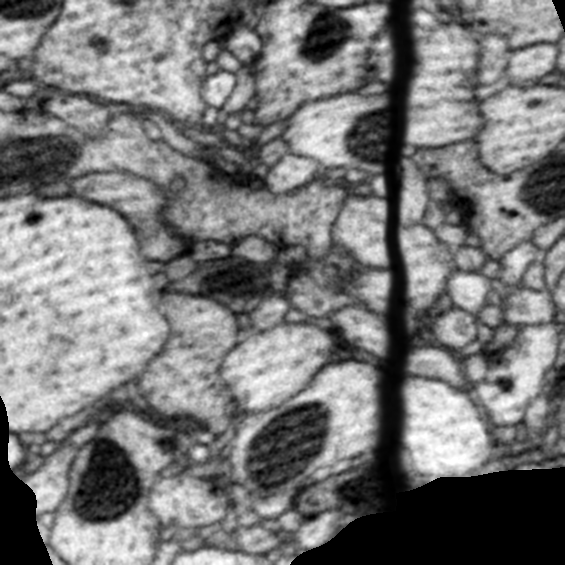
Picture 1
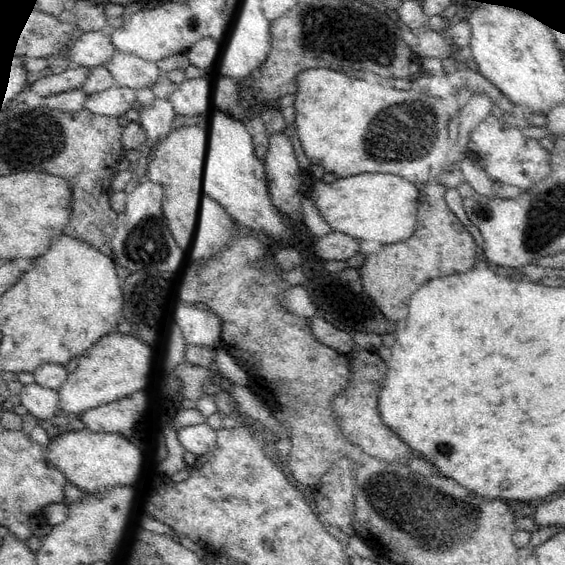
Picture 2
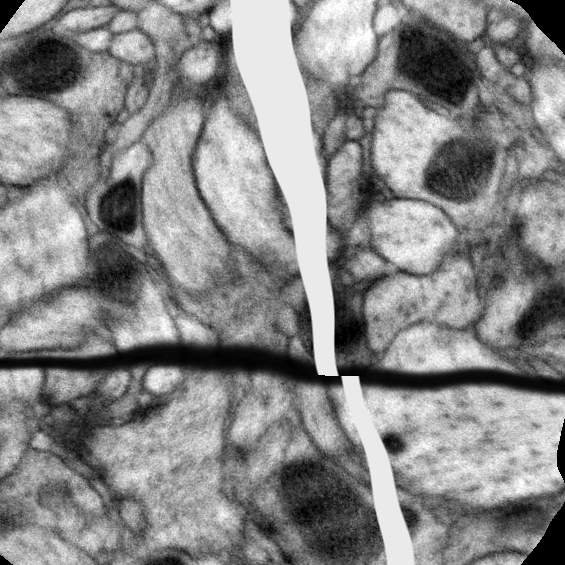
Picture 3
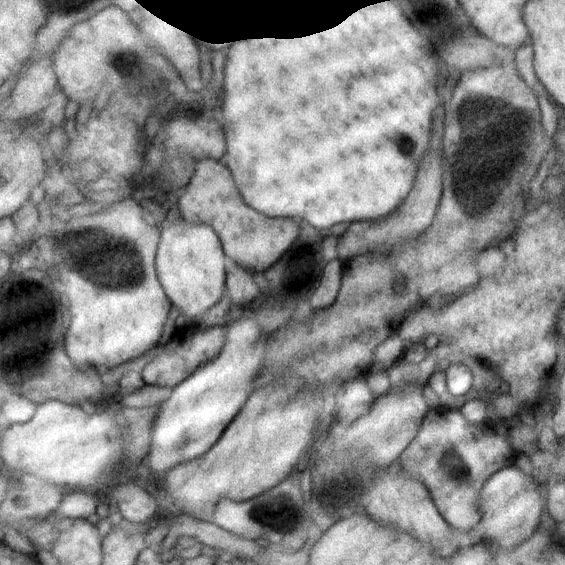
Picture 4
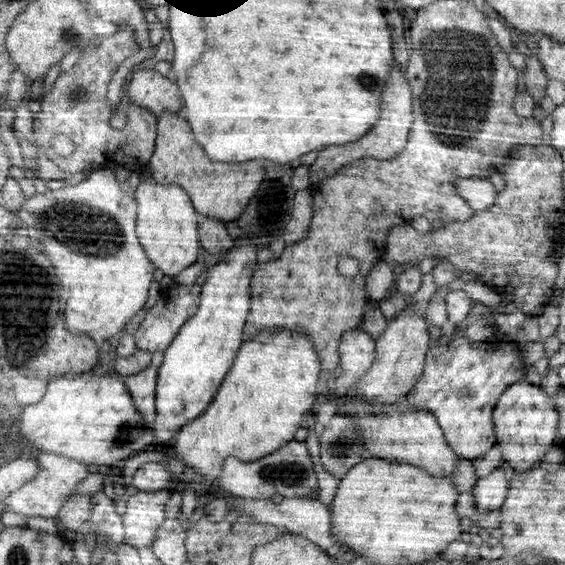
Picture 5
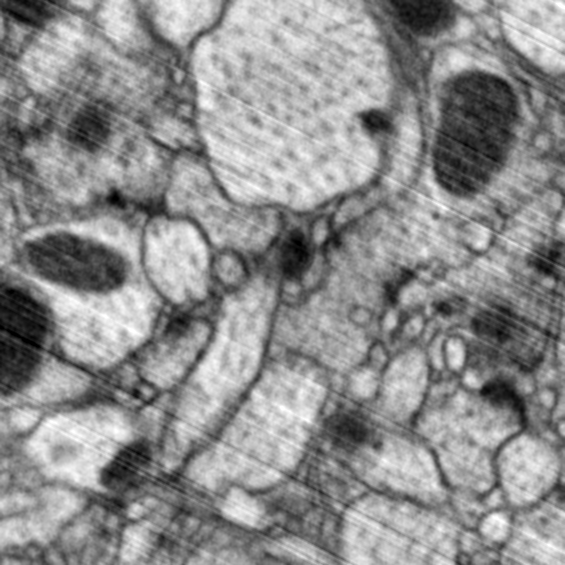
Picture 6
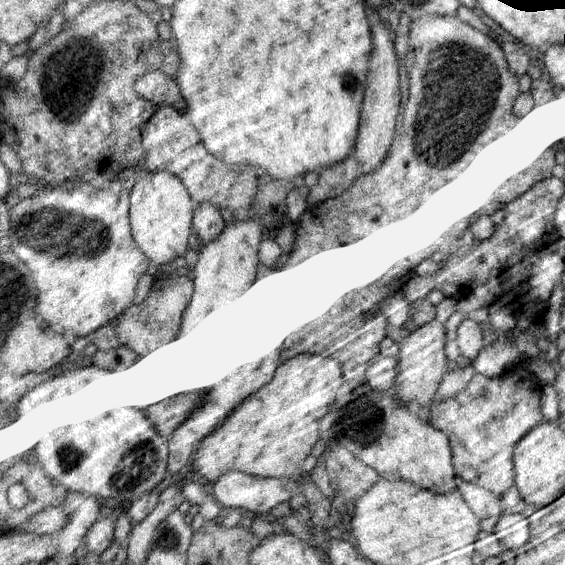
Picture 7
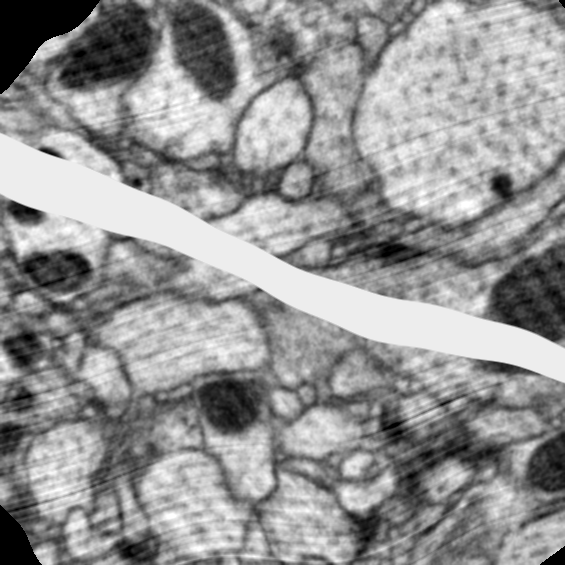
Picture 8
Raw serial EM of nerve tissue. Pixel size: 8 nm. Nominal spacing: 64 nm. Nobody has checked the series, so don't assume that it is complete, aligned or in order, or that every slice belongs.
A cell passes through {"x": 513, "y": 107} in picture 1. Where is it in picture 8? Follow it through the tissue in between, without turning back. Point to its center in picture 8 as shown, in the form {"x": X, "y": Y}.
{"x": 62, "y": 461}

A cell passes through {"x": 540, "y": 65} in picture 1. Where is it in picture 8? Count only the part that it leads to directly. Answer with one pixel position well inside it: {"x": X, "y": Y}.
{"x": 82, "y": 542}

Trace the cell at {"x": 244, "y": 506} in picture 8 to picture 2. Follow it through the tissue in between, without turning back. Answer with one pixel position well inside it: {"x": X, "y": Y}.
{"x": 68, "y": 300}

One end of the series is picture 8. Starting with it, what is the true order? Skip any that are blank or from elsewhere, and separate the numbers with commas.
8, 7, 6, 5, 4, 3, 2, 1

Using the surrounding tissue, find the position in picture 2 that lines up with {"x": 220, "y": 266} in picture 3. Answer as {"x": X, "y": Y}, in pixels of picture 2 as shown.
{"x": 227, "y": 255}

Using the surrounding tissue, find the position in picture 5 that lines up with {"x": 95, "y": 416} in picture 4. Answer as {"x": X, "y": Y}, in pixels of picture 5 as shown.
{"x": 100, "y": 389}

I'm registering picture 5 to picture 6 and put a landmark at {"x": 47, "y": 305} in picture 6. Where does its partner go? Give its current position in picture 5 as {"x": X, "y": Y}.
{"x": 51, "y": 272}

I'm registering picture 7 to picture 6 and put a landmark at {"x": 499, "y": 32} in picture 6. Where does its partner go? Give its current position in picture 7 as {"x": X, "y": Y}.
{"x": 477, "y": 0}

